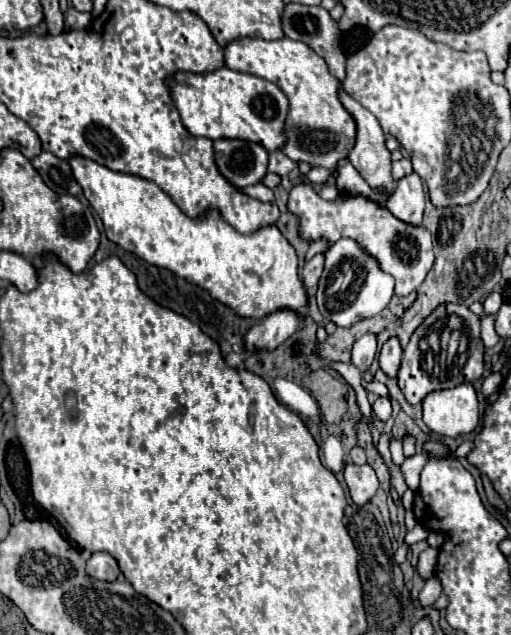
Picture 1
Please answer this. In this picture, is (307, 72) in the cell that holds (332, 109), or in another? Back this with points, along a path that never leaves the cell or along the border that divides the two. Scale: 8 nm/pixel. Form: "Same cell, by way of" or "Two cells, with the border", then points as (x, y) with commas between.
Same cell, by way of (334, 105)

